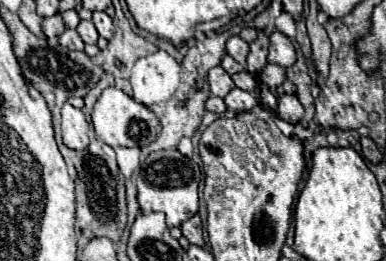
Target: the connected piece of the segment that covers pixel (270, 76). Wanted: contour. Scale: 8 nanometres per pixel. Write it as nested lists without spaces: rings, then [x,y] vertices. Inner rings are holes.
[[[266,63],[266,67],[262,69],[262,75],[258,75],[256,81],[262,83],[262,87],[270,87],[270,91],[274,91],[278,85],[282,85],[286,81],[286,73],[282,67],[278,67],[274,63]]]

